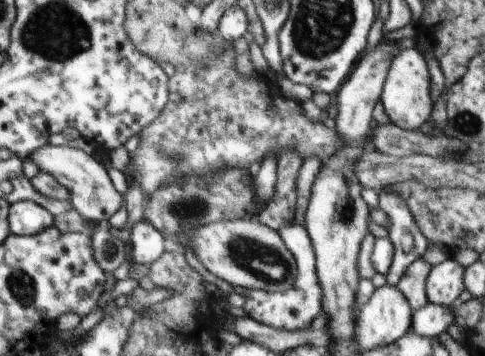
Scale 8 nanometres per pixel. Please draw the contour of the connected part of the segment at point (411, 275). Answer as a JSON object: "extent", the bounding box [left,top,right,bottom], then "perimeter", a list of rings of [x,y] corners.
{"extent":[396,258,432,311],"perimeter":[[[422,258],[417,259],[410,264],[396,285],[397,290],[406,298],[412,311],[423,308],[429,302],[425,285],[431,268],[432,266],[428,265]]]}

